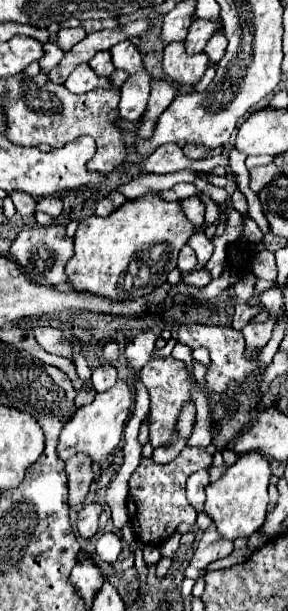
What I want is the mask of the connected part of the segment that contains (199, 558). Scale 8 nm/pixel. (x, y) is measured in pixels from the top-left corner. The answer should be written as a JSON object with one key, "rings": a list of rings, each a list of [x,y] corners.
{"rings":[[[210,525],[202,539],[198,541],[198,549],[186,569],[186,577],[190,579],[198,579],[200,577],[200,571],[206,569],[212,561],[216,559],[222,559],[222,557],[228,557],[230,553],[234,551],[234,543],[232,541],[224,541],[224,537],[220,537],[216,525]]]}

